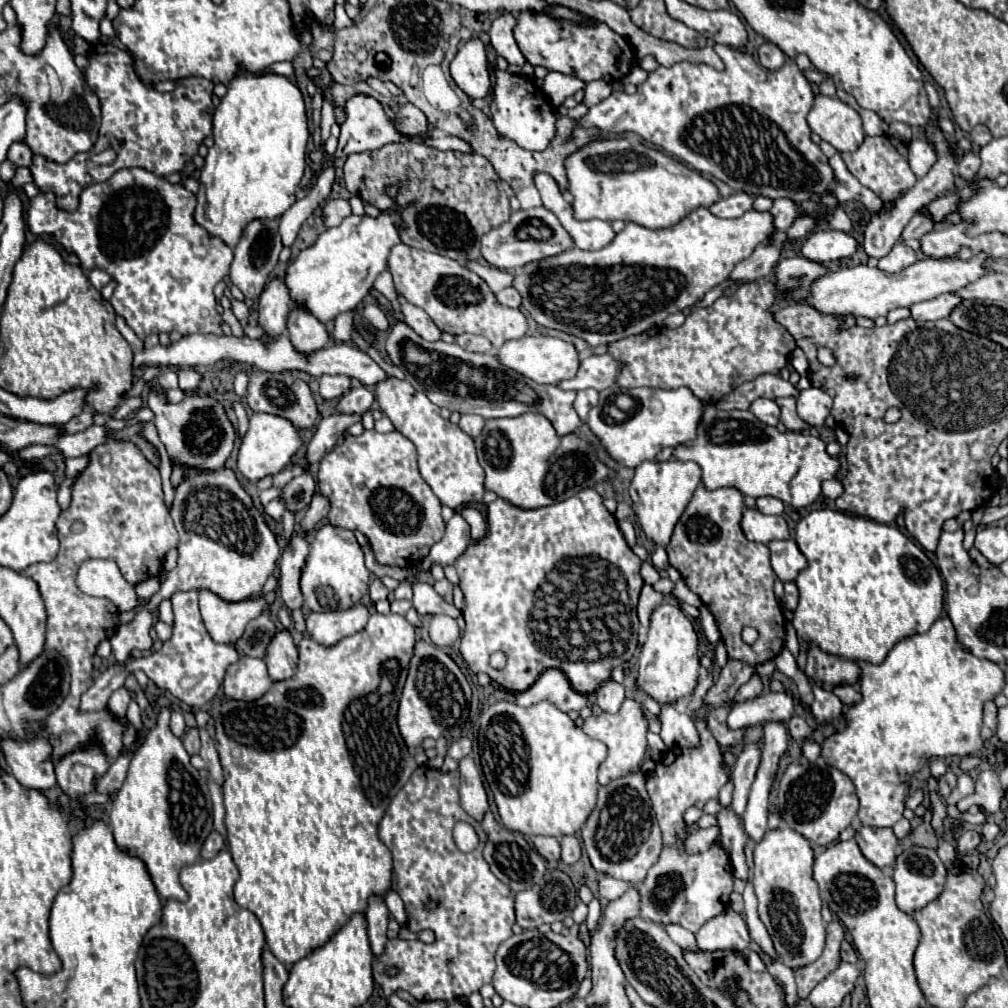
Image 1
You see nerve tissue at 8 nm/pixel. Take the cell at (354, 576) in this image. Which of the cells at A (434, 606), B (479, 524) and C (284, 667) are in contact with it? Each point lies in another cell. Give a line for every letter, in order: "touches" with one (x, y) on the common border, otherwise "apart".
A: apart
B: apart
C: apart

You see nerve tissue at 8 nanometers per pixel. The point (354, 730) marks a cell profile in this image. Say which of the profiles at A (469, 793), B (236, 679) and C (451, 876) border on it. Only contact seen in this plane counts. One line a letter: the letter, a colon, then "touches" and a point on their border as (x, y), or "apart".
A: apart
B: touches (247, 701)
C: touches (382, 818)

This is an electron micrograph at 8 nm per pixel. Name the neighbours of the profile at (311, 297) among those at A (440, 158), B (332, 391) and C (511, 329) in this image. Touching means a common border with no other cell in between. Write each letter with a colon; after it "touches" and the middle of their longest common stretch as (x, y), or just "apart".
A: touches (400, 219)
B: apart
C: touches (389, 252)

